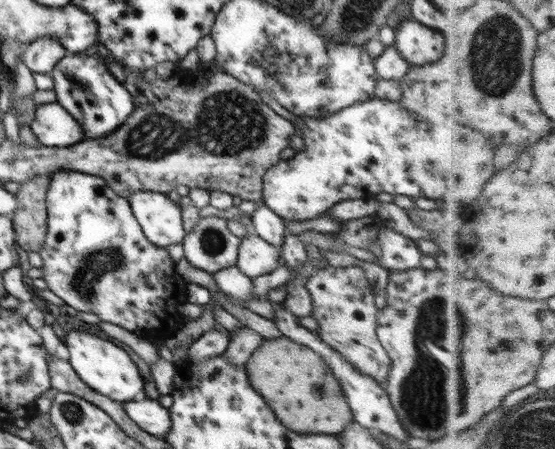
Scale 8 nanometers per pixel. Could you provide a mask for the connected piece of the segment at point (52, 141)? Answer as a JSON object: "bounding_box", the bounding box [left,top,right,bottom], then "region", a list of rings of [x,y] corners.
{"bounding_box":[29,101,84,147],"region":[[[57,101],[38,105],[29,126],[36,139],[48,147],[66,147],[84,139],[82,125]]]}

